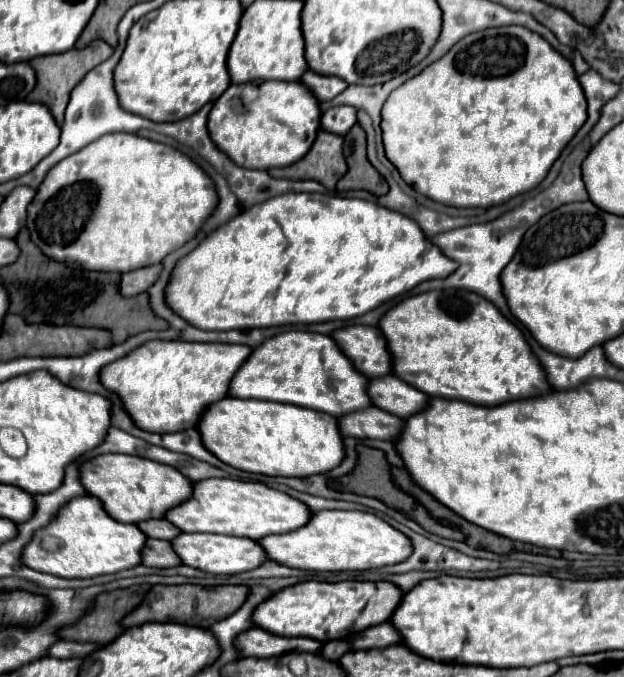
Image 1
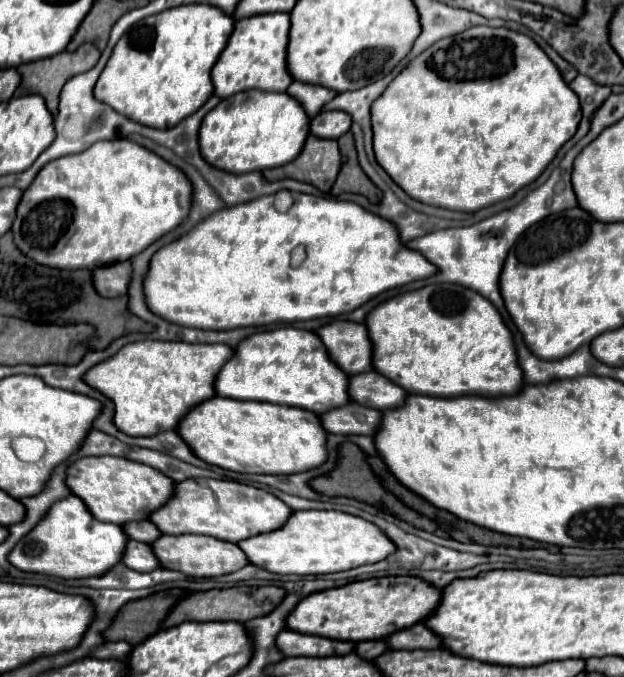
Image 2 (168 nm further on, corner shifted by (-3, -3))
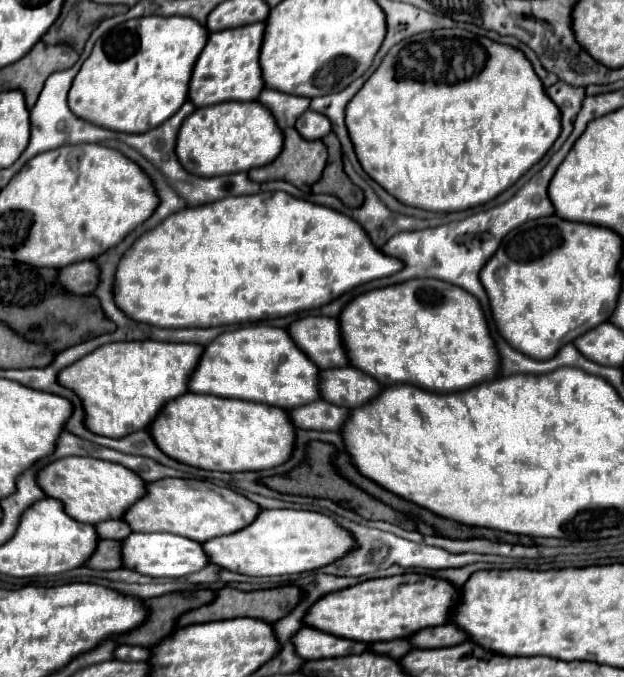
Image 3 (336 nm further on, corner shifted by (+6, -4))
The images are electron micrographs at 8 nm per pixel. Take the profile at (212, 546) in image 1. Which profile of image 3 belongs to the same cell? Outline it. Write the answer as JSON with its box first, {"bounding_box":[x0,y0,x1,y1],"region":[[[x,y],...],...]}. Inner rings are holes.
{"bounding_box":[123,534,209,578],"region":[[[129,534],[123,540],[123,566],[137,570],[153,578],[181,578],[193,572],[203,570],[209,564],[209,558],[203,546],[195,540],[175,536],[175,534]]]}

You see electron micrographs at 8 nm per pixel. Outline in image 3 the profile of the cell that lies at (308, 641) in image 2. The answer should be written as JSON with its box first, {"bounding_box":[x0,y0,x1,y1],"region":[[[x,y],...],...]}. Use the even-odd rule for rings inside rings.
{"bounding_box":[293,628,369,660],"region":[[[301,628],[297,636],[293,636],[295,652],[303,660],[321,660],[321,658],[339,658],[347,654],[361,654],[369,646],[363,642],[353,642],[345,638],[337,638],[333,634],[325,634],[315,628]]]}

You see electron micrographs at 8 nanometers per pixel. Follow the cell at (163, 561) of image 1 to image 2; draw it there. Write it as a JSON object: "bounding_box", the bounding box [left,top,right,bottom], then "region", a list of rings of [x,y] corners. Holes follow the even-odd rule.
{"bounding_box":[122,539,158,573],"region":[[[130,539],[130,541],[126,543],[122,563],[124,563],[126,567],[134,569],[134,571],[140,571],[140,573],[154,571],[154,569],[158,567],[158,561],[154,559],[154,553],[150,551],[150,545],[148,545],[148,543],[134,541],[134,539]]]}

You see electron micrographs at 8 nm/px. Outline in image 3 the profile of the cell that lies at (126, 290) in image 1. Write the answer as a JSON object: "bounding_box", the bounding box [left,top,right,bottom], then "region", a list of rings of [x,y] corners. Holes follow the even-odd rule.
{"bounding_box":[59,260,99,294],"region":[[[83,260],[77,264],[69,264],[67,268],[59,270],[61,284],[73,294],[93,294],[99,284],[99,266],[93,260]]]}

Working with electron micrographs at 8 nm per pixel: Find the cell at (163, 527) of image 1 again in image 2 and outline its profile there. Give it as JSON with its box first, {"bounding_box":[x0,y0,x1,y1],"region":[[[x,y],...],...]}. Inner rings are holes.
{"bounding_box":[122,519,160,543],"region":[[[148,519],[144,521],[128,521],[122,525],[124,533],[130,535],[130,539],[138,539],[143,543],[152,543],[154,539],[160,537],[160,531],[156,525],[152,525]]]}

